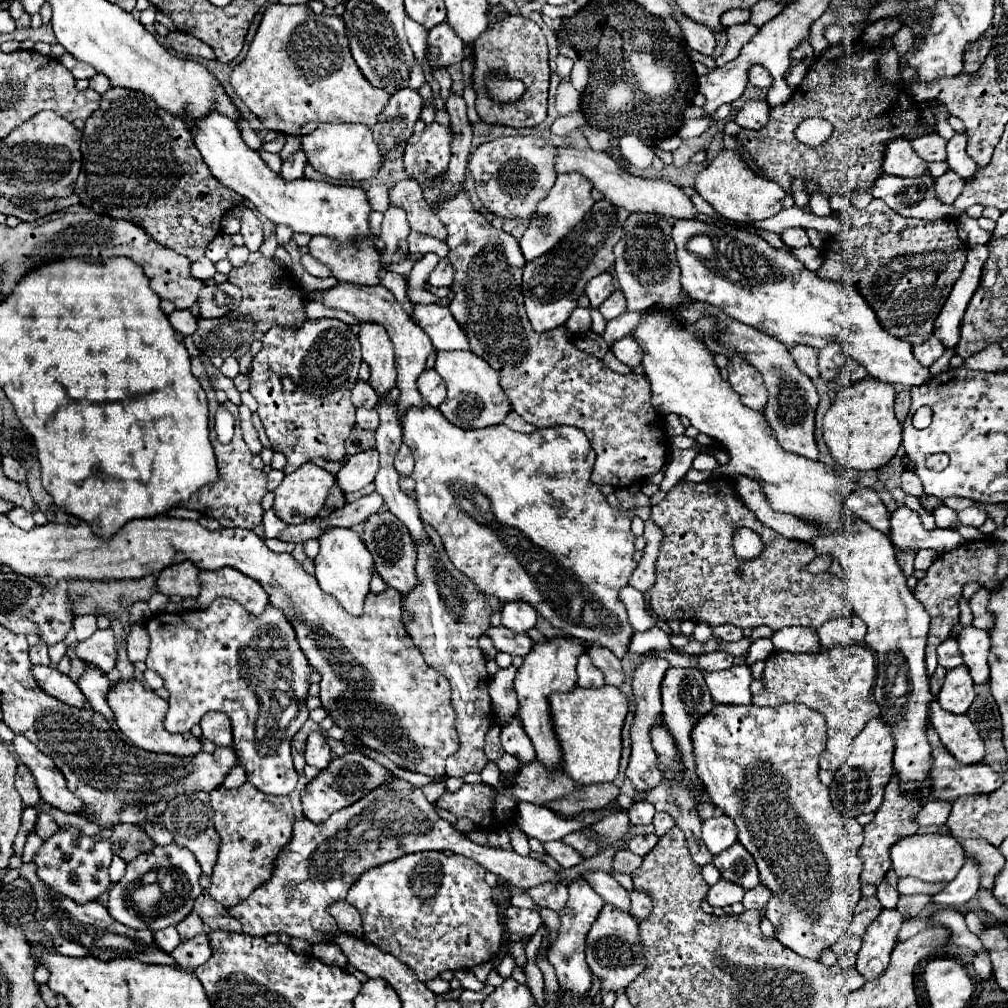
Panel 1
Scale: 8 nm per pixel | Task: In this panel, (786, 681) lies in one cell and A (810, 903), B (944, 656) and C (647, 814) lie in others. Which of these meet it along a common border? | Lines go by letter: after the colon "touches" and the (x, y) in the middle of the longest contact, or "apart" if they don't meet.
A: touches (810, 708)
B: apart
C: apart

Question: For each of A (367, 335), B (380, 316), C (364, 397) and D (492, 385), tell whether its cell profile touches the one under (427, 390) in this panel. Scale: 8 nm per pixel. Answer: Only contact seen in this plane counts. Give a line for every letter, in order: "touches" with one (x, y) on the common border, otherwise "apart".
A: apart
B: touches (418, 389)
C: apart
D: touches (445, 386)

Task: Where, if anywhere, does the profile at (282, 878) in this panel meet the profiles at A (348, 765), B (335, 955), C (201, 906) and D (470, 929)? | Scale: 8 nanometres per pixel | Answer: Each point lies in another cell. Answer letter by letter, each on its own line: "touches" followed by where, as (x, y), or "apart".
A: touches (347, 806)
B: touches (319, 942)
C: touches (236, 920)
D: touches (389, 862)

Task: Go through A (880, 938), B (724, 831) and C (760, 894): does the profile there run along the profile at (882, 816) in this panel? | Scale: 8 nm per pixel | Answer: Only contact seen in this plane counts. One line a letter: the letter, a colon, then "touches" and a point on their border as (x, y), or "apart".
A: apart
B: apart
C: apart

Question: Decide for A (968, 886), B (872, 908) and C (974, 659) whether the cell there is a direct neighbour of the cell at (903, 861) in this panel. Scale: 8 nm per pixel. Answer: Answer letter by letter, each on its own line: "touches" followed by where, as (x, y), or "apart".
A: touches (956, 873)
B: apart
C: apart

